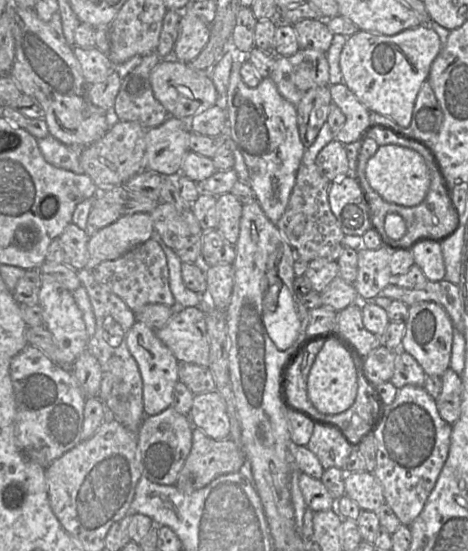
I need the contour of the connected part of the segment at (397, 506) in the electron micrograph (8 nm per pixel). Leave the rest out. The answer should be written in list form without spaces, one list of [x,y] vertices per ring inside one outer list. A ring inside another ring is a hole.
[[[406,385],[398,389],[390,405],[384,406],[383,419],[374,434],[377,452],[373,474],[383,487],[385,504],[393,510],[401,524],[410,526],[424,509],[448,458],[452,425],[442,419],[436,400],[423,387]]]

